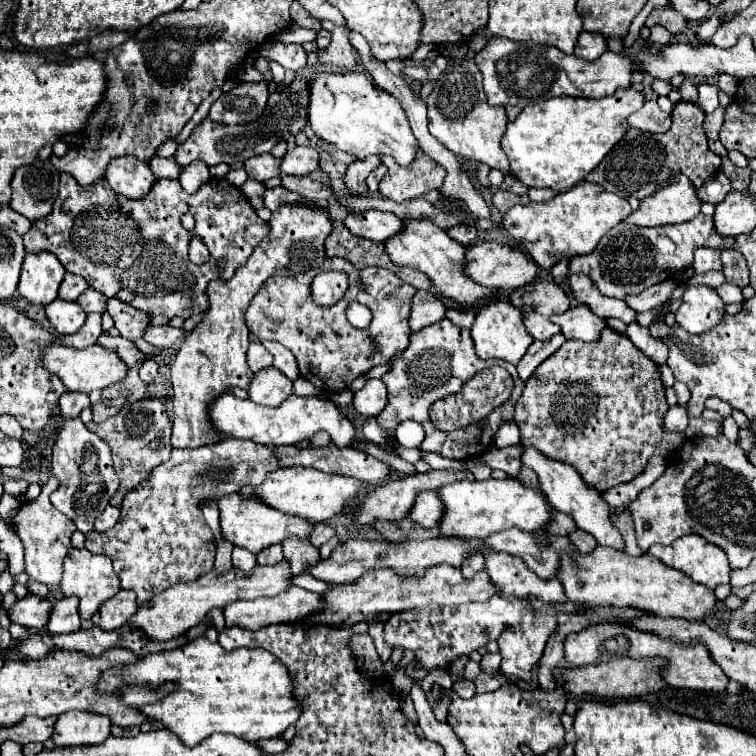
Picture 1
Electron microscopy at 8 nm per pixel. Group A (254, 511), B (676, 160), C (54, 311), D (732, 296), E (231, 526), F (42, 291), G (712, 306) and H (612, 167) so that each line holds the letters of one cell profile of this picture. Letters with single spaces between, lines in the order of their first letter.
A E
B H
C
D
F
G

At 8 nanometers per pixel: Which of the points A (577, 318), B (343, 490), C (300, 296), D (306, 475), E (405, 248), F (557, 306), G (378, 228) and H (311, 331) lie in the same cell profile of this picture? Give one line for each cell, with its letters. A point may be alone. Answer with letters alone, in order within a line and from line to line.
A
B D
C H
E
F
G

